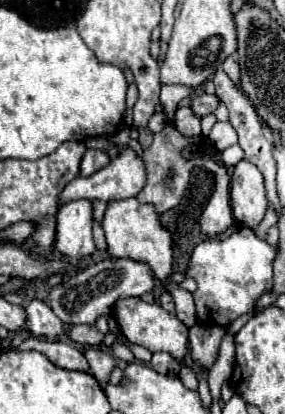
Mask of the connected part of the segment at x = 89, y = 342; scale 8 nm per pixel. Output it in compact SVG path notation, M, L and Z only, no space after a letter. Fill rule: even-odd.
M74 325L70 329L70 339L84 347L98 347L104 341L104 335L94 325Z

